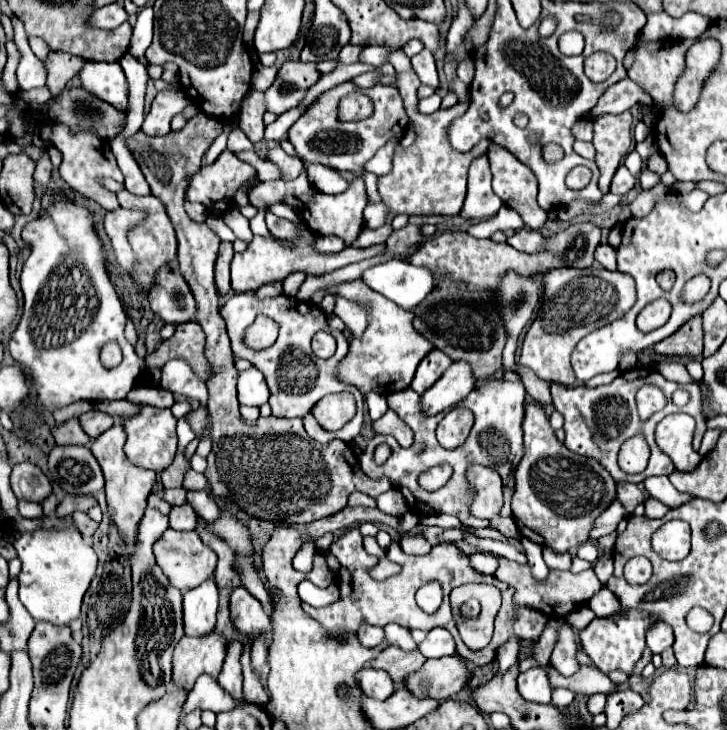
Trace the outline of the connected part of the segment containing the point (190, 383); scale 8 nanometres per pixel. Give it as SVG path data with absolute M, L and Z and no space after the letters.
M180 359L166 363L162 367L160 387L168 389L176 395L186 395L186 397L198 401L202 407L206 407L208 391L204 387L204 383L196 377L196 373L188 367L188 363L180 363Z

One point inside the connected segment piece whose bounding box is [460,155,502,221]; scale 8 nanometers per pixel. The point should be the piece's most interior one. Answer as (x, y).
(481, 201)

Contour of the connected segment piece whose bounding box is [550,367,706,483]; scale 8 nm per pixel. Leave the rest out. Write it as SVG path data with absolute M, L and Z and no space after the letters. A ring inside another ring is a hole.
M636 367L636 369L630 369L630 371L624 371L620 373L620 377L616 377L612 383L608 385L602 385L602 387L566 387L562 383L552 383L550 385L552 389L552 401L554 401L554 407L556 411L562 413L564 417L564 431L566 431L566 441L564 445L578 453L578 455L584 455L584 457L592 457L596 459L598 463L604 463L604 467L608 469L608 473L616 479L616 483L620 481L630 481L630 483L640 483L644 481L646 477L652 477L652 475L670 475L676 467L672 465L672 459L660 451L660 447L656 445L656 439L654 439L654 429L656 425L670 413L688 413L696 419L696 435L694 435L694 447L696 451L700 449L700 441L706 433L706 417L702 415L702 397L700 397L700 389L696 383L690 383L690 385L684 385L684 389L690 393L690 403L686 407L674 407L674 403L670 401L672 393L676 389L680 389L678 383L672 383L672 381L666 381L654 367ZM642 385L654 385L654 387L660 387L668 399L666 407L652 415L648 421L640 421L638 419L638 411L636 411L636 391L642 387ZM636 433L644 433L648 435L648 445L652 449L652 455L650 455L650 463L646 467L646 471L638 473L638 475L628 475L624 473L618 463L616 463L616 455L618 455L618 449L622 445L622 441L626 441L628 437L636 435Z

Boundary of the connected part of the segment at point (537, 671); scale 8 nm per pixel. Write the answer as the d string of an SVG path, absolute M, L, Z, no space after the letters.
M534 667L518 675L518 693L524 697L524 701L532 703L550 703L550 681L544 669Z

